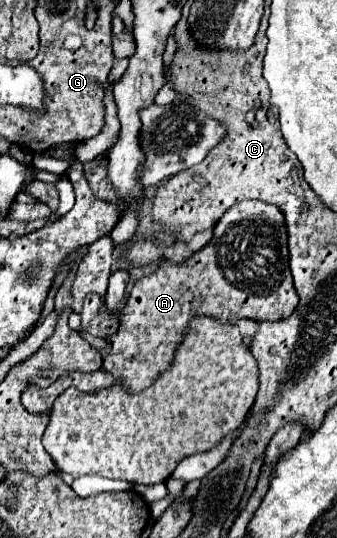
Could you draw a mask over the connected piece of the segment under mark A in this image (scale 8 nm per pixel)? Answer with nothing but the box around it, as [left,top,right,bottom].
[101,201,299,393]

